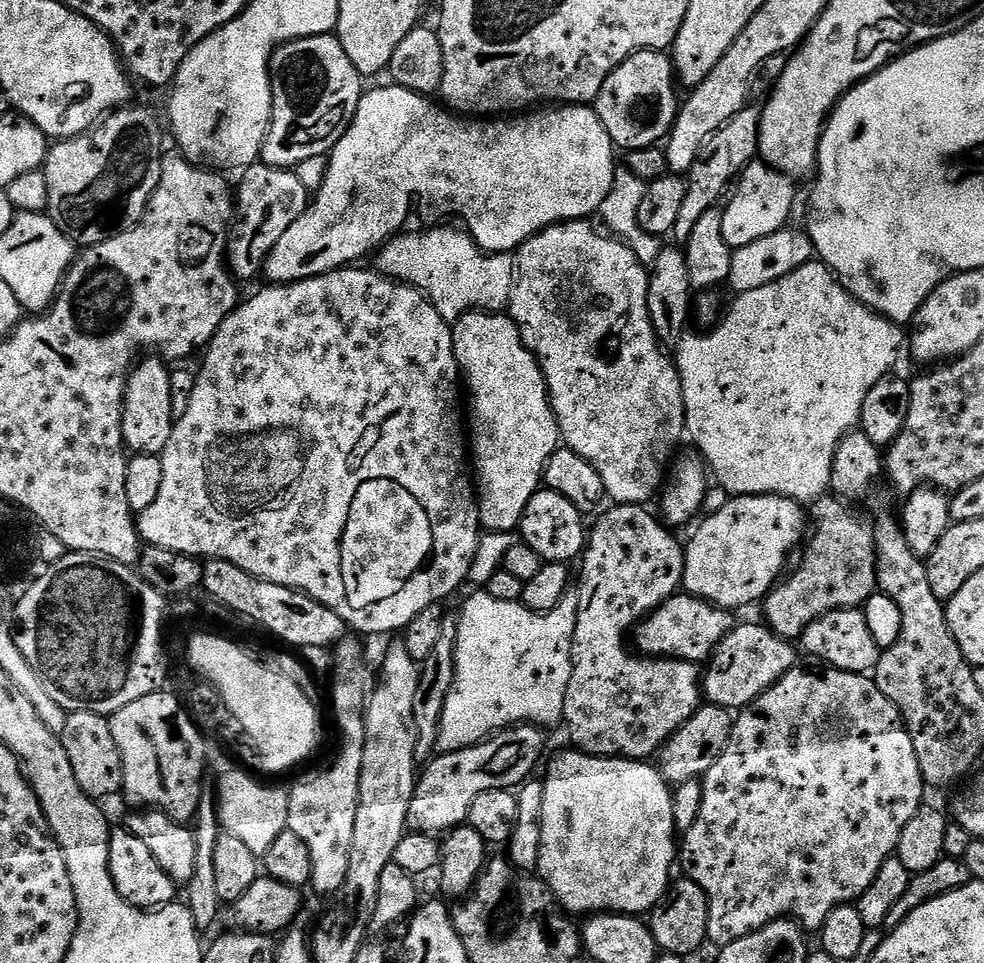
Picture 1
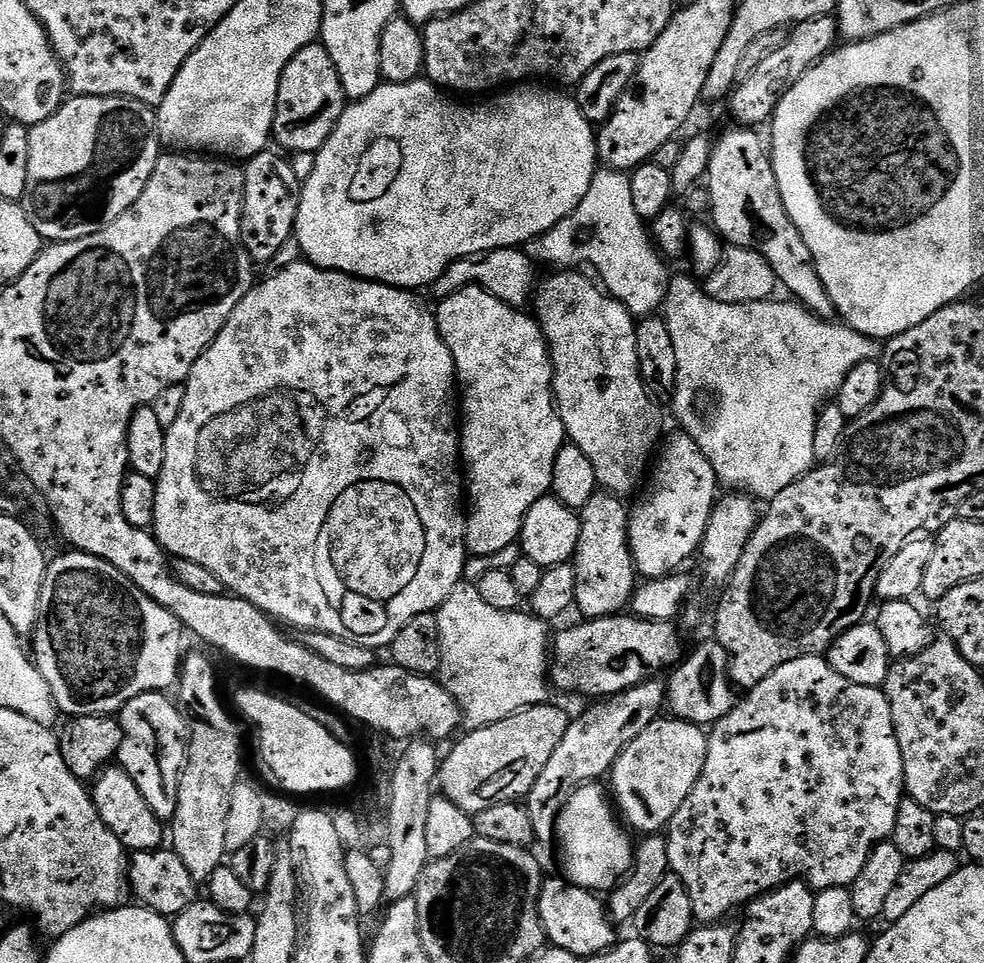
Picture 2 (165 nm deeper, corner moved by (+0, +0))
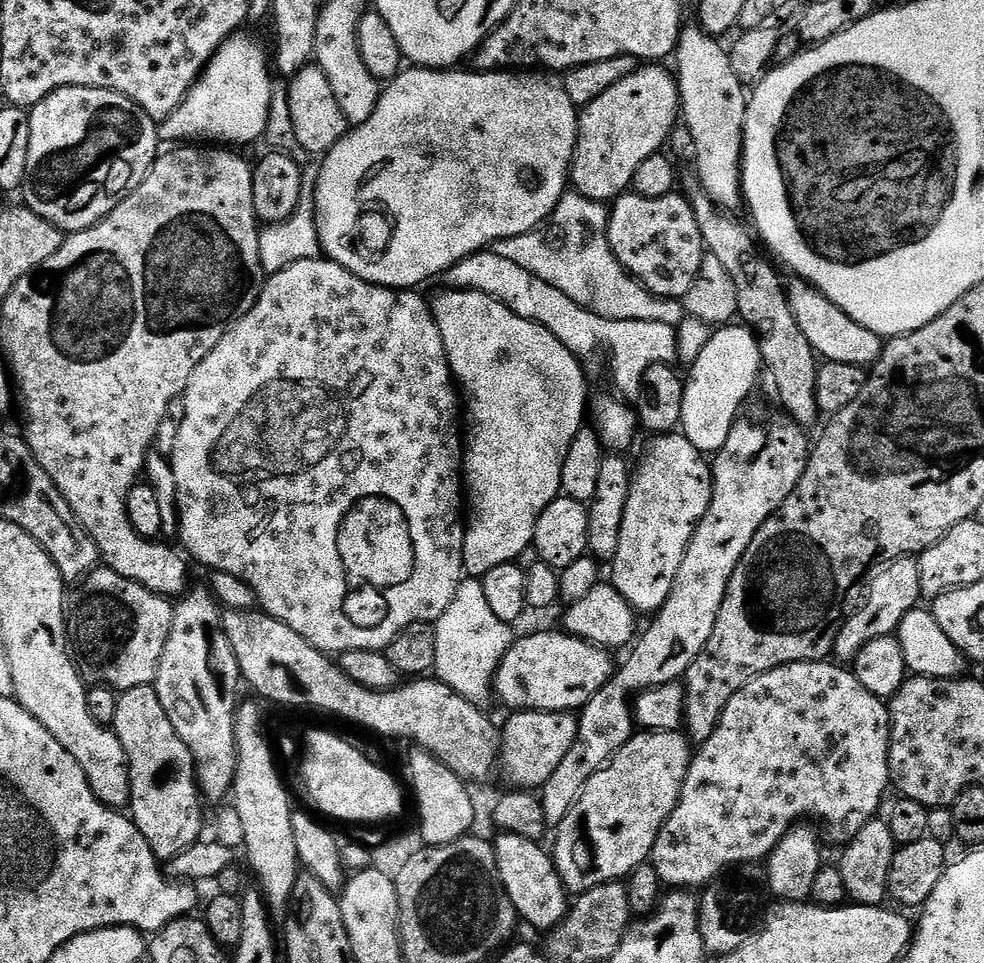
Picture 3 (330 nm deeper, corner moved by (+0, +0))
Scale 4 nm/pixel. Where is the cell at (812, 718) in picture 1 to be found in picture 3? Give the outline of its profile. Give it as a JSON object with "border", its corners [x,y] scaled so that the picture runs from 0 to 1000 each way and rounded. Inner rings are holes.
{"border":[[[824,685],[810,690],[797,690],[793,694],[788,694],[766,704],[761,710],[754,712],[754,717],[750,717],[750,721],[746,721],[746,725],[742,725],[742,729],[736,734],[736,740],[726,762],[722,762],[722,766],[717,766],[706,778],[703,794],[699,796],[697,812],[693,816],[693,825],[689,829],[681,849],[673,858],[661,890],[661,896],[671,910],[672,919],[682,920],[687,924],[707,924],[707,921],[710,923],[712,920],[720,919],[727,910],[737,903],[744,903],[749,899],[760,899],[756,897],[764,897],[767,893],[775,894],[791,879],[791,874],[795,874],[795,870],[805,861],[806,856],[814,855],[821,849],[817,847],[826,847],[835,864],[835,859],[837,859],[836,867],[838,869],[841,867],[851,879],[862,876],[868,870],[868,866],[872,866],[872,862],[876,862],[876,858],[891,850],[893,843],[890,842],[893,841],[898,826],[904,822],[907,805],[902,784],[905,769],[907,751],[902,740],[902,731],[895,724],[884,721],[884,717],[880,717],[880,712],[876,712],[876,708],[872,708],[869,698],[853,688],[841,685]]]}

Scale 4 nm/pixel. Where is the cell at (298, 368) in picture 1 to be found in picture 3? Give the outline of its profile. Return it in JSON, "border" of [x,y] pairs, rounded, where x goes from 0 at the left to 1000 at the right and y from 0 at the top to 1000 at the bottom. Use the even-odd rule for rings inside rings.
{"border":[[[332,268],[319,270],[308,270],[299,272],[287,280],[275,283],[269,290],[268,300],[264,302],[264,312],[254,323],[241,331],[240,335],[232,342],[232,345],[201,376],[197,388],[193,388],[193,397],[189,401],[185,418],[187,429],[185,438],[181,442],[181,455],[177,459],[177,467],[173,475],[175,487],[177,488],[177,501],[181,507],[181,530],[183,531],[183,550],[181,561],[187,564],[186,572],[196,583],[208,586],[215,594],[229,594],[238,596],[238,600],[246,600],[260,615],[260,622],[263,630],[280,644],[291,646],[295,654],[307,658],[315,671],[319,671],[324,677],[330,679],[345,679],[352,675],[380,675],[385,677],[394,672],[394,668],[411,653],[414,648],[434,648],[447,643],[447,640],[457,629],[461,617],[465,613],[472,593],[472,549],[474,540],[470,533],[474,528],[474,515],[470,510],[470,420],[465,414],[465,403],[461,398],[459,381],[455,378],[453,363],[449,359],[449,347],[445,347],[445,339],[439,329],[439,322],[436,313],[427,308],[428,304],[423,301],[412,301],[410,299],[389,299],[383,295],[372,293],[356,280],[352,280],[343,272]]]}

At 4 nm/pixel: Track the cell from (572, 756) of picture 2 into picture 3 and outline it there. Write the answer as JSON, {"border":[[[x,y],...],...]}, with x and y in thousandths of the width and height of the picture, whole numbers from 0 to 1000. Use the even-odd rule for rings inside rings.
{"border":[[[789,426],[782,436],[763,436],[756,430],[745,438],[742,451],[738,455],[738,463],[734,463],[734,467],[727,470],[722,482],[724,488],[722,525],[712,538],[707,553],[703,556],[701,567],[693,579],[693,588],[689,588],[689,600],[685,600],[685,609],[677,625],[671,634],[662,641],[663,649],[655,656],[653,653],[652,659],[641,670],[637,678],[638,686],[631,694],[629,691],[618,711],[608,717],[608,721],[604,721],[604,725],[600,725],[600,729],[596,729],[593,734],[588,736],[589,753],[583,766],[583,775],[579,775],[575,787],[571,787],[571,791],[563,799],[563,804],[559,804],[552,818],[548,819],[551,846],[558,858],[569,856],[571,849],[579,845],[596,812],[600,812],[600,808],[604,808],[604,804],[608,804],[608,800],[612,800],[621,785],[632,775],[636,775],[636,771],[644,762],[642,732],[644,724],[651,719],[658,719],[661,714],[688,709],[699,699],[699,693],[709,683],[709,679],[713,679],[717,667],[722,667],[722,658],[726,658],[726,646],[730,646],[730,633],[734,633],[734,621],[738,621],[742,600],[754,575],[758,575],[766,555],[770,555],[772,547],[783,537],[789,535],[795,521],[803,517],[807,505],[811,505],[819,488],[823,468],[821,453],[822,450],[808,440],[804,432],[793,426]]]}

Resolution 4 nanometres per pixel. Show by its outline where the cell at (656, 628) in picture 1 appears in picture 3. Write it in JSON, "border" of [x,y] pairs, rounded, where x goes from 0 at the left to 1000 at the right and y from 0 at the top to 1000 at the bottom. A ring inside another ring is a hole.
{"border":[[[572,654],[566,656],[545,656],[542,660],[533,660],[521,668],[520,674],[508,685],[508,691],[504,697],[504,704],[502,707],[502,723],[503,726],[508,726],[510,730],[516,734],[520,739],[580,739],[584,740],[586,737],[593,734],[596,729],[600,729],[600,725],[604,725],[604,721],[608,721],[608,717],[612,717],[618,711],[618,707],[624,701],[624,688],[622,690],[623,678],[617,673],[610,673],[606,669],[602,669],[599,665],[592,665],[586,660],[579,660]]]}

